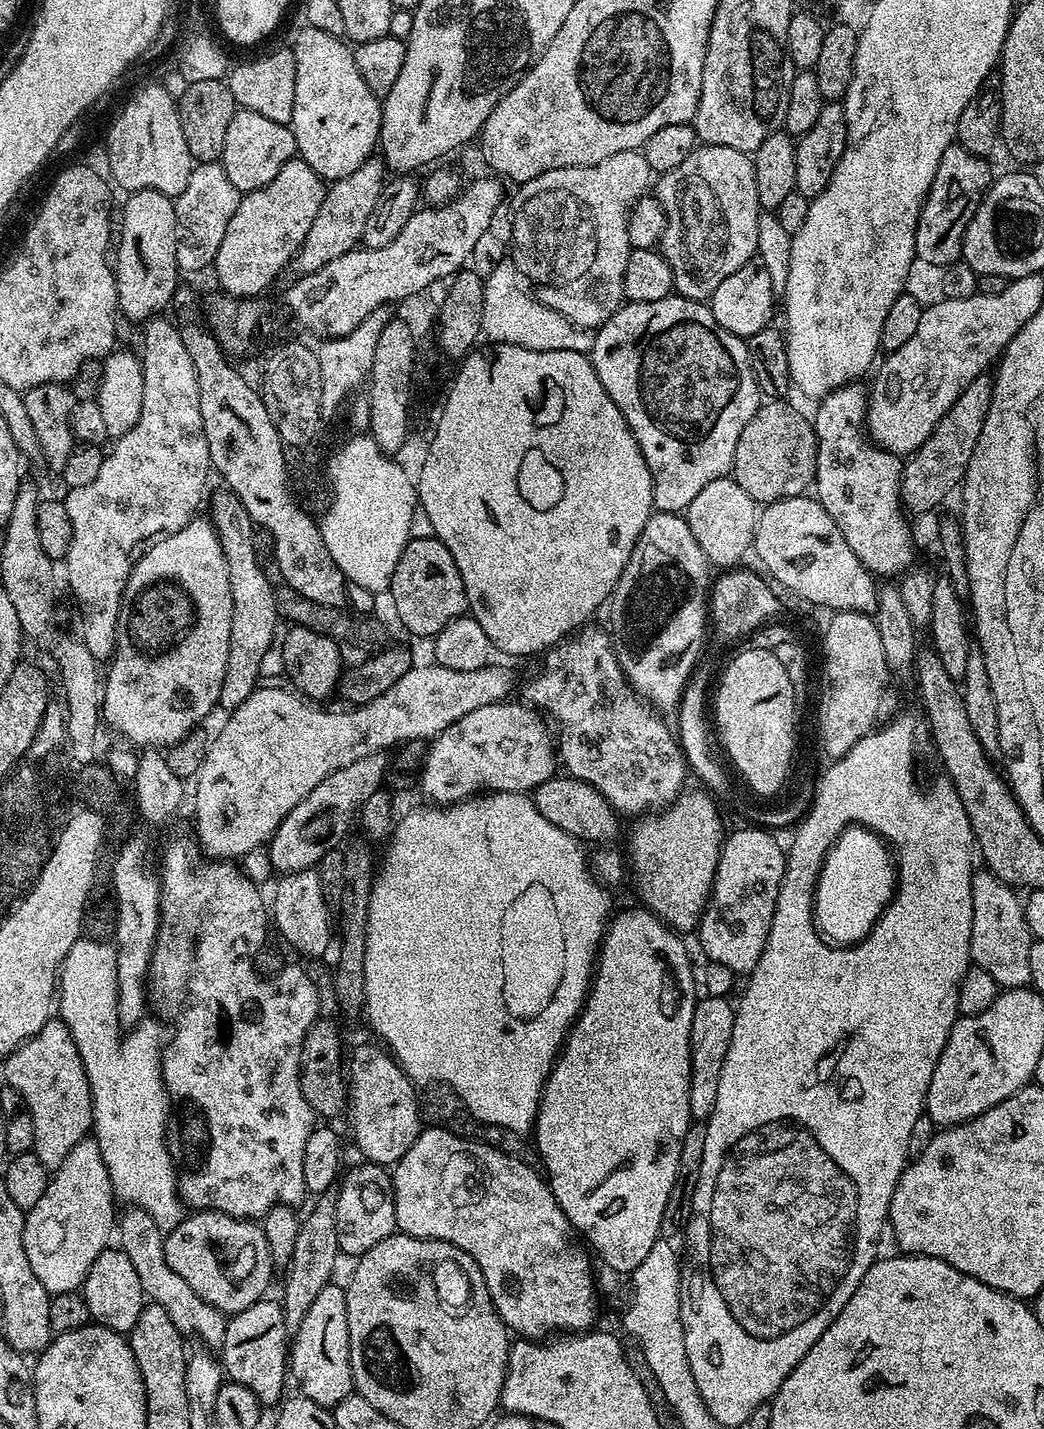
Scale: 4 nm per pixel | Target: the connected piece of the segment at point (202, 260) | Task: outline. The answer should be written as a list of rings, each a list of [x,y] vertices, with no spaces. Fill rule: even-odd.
[[[218,162],[210,164],[197,163],[190,174],[190,182],[186,182],[186,190],[175,197],[176,205],[176,265],[181,273],[200,272],[203,268],[211,269],[216,262],[218,246],[222,246],[222,234],[226,234],[226,226],[230,226],[230,218],[234,218],[234,210],[238,210],[242,193],[226,178],[226,170]]]

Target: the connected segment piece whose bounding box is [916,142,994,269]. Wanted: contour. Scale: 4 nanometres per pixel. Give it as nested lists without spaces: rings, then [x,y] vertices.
[[[955,142],[945,150],[918,218],[916,258],[941,269],[961,259],[970,218],[974,218],[994,179],[994,172],[988,169],[988,163],[985,157],[970,154],[970,150]]]

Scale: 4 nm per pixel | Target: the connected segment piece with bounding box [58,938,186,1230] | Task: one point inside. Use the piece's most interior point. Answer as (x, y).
(130, 1109)

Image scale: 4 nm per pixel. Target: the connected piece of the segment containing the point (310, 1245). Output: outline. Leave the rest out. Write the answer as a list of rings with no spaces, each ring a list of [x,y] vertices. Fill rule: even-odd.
[[[329,1190],[321,1192],[315,1197],[316,1205],[308,1212],[308,1217],[303,1217],[300,1233],[298,1234],[298,1242],[294,1242],[294,1254],[292,1260],[286,1265],[288,1272],[284,1276],[284,1300],[282,1299],[282,1307],[284,1310],[284,1321],[289,1330],[294,1330],[302,1322],[302,1318],[306,1314],[306,1310],[310,1310],[310,1302],[314,1302],[314,1298],[318,1298],[318,1294],[322,1294],[322,1290],[333,1279],[332,1271],[336,1268],[336,1256],[341,1255],[338,1246],[338,1234],[336,1233],[336,1192]]]

